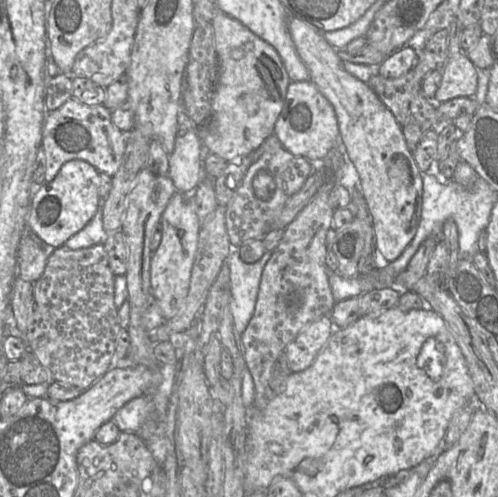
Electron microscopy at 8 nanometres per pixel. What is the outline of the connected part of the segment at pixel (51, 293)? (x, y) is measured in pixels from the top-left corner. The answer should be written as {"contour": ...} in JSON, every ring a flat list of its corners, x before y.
{"contour":[[104,244,77,250,63,245,52,250,44,273,38,280,31,282,34,288,34,310,25,342,29,351,49,370,52,381,69,383,85,391,109,370,121,330,118,309,114,303,114,279]]}

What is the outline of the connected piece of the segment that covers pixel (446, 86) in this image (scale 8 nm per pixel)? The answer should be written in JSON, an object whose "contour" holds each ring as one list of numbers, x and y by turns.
{"contour":[[463,51,448,58,434,100,446,102,457,97,474,97,478,84,476,69]]}

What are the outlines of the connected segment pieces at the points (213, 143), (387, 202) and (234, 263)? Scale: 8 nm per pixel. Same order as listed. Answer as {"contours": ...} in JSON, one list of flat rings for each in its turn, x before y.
{"contours":[[[217,10,211,22,218,57,218,82,207,123,197,127,204,148,227,162,251,154,274,132,290,79,277,51,246,26]],[[289,17,288,30,296,52,308,69,309,80,333,106,340,138,346,147,346,155,356,167,363,198,369,208,374,229,374,245,382,262,395,261,416,234,422,209,422,174,416,165,412,152,408,149,402,127,391,111,383,104,372,88,348,73,343,67,337,50,331,46,323,34,314,31,314,26,302,20]],[[233,248,226,260,230,269,230,309,237,331,242,334,253,316,263,269,272,251,266,251,260,260,245,263,238,248]]]}

